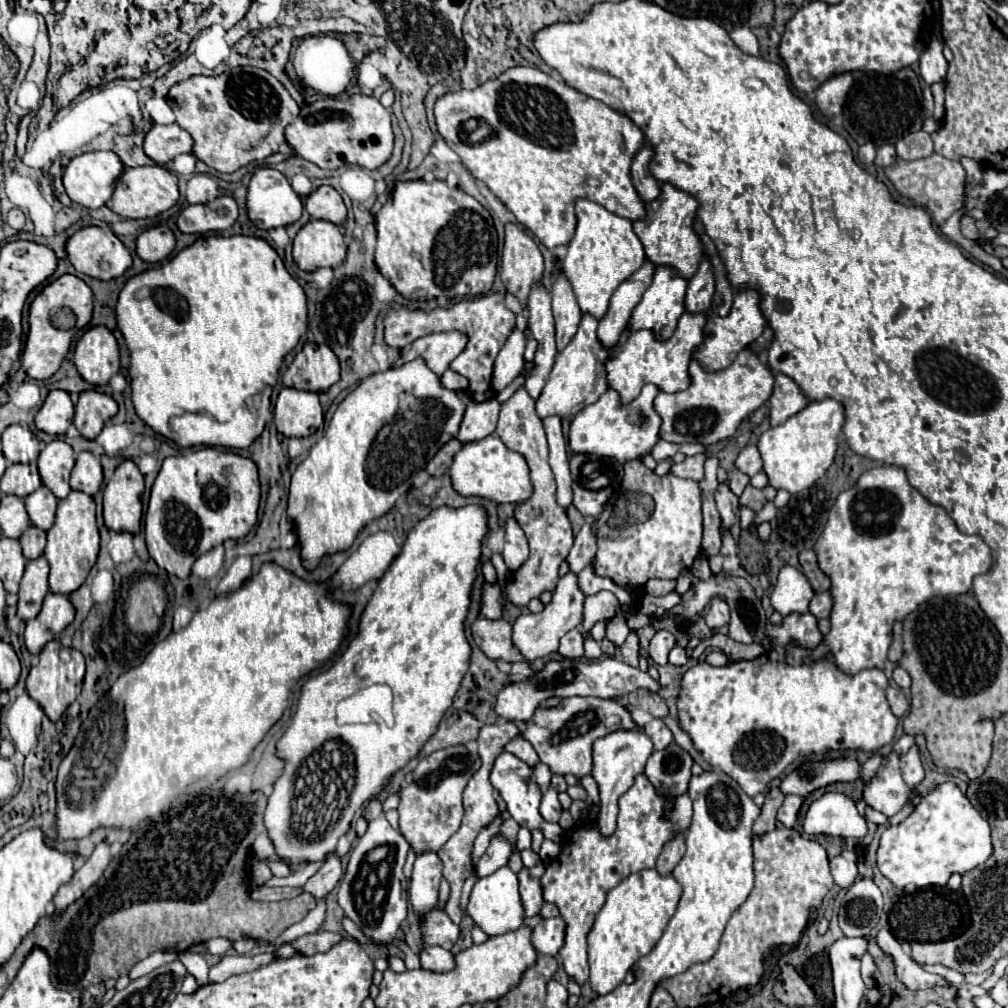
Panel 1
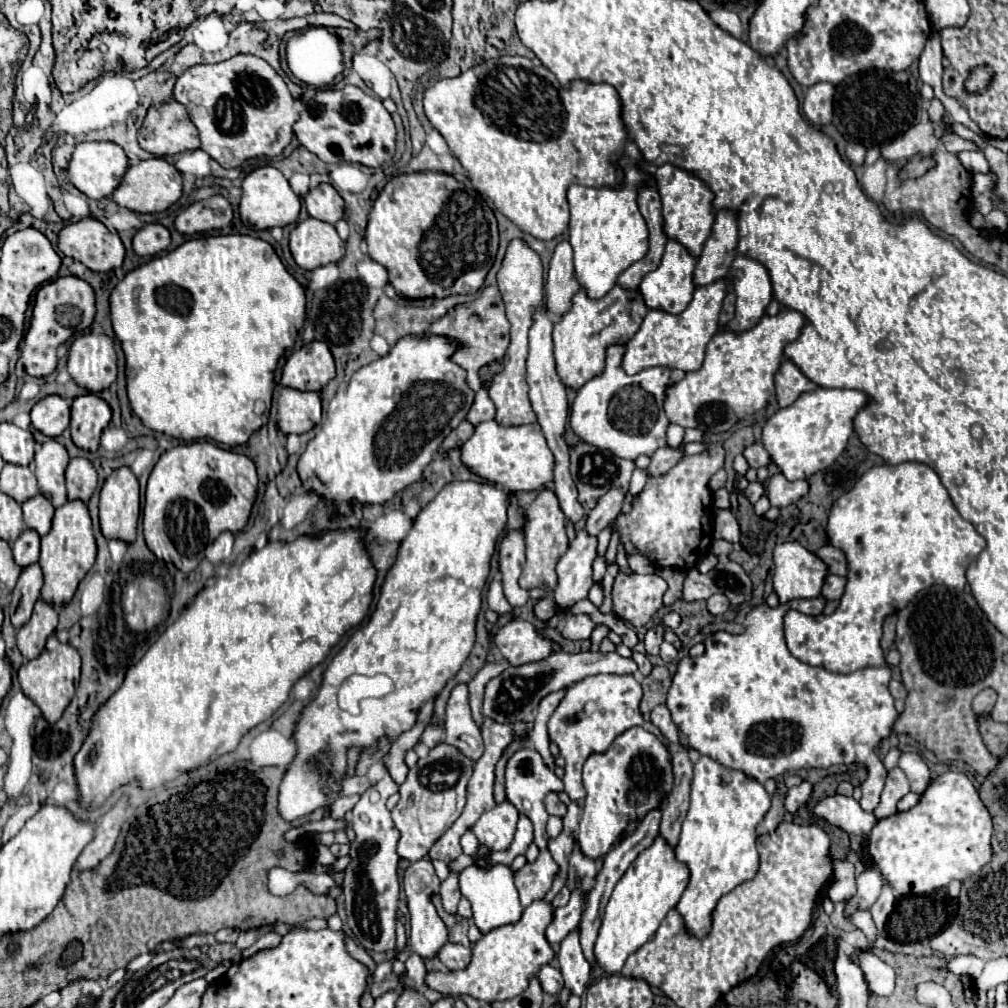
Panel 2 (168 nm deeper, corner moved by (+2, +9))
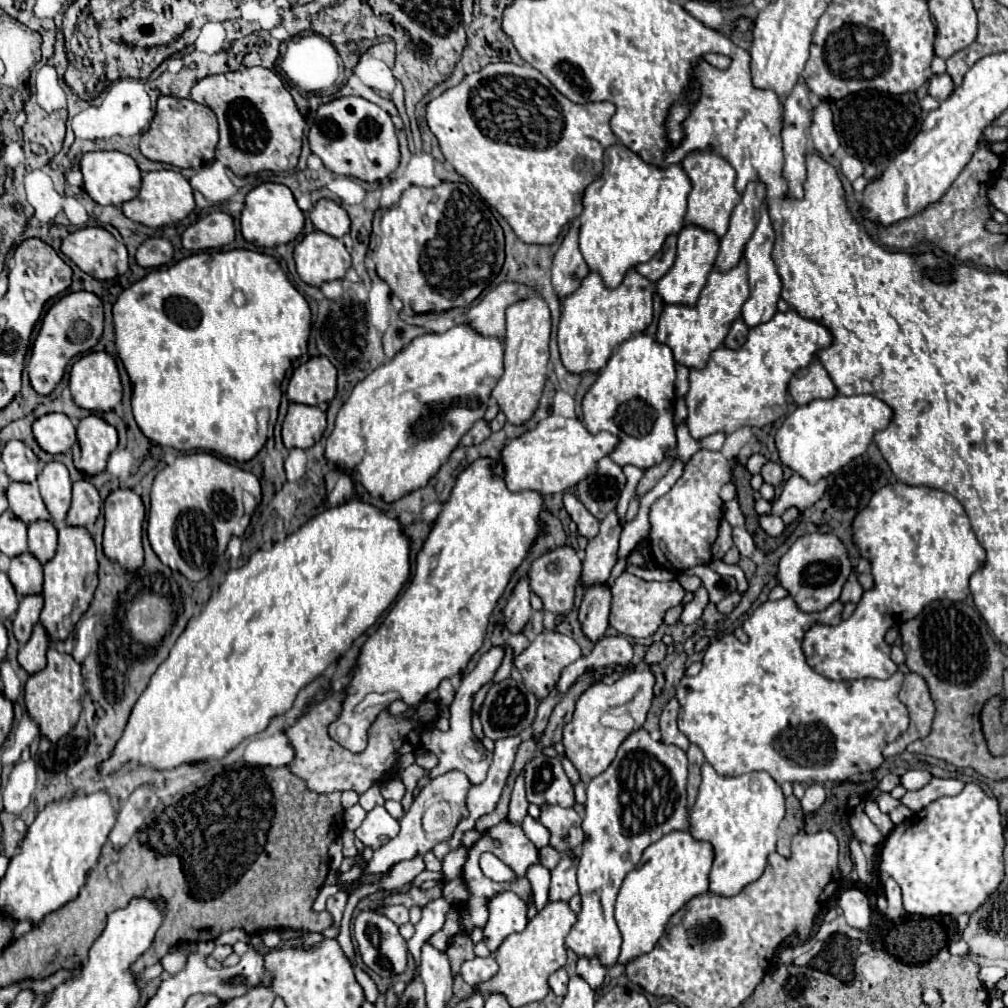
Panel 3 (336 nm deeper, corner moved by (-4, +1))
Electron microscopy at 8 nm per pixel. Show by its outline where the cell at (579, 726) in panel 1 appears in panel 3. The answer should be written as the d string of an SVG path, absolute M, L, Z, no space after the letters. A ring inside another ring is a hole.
M627 670L617 682L613 684L591 684L577 700L575 704L575 714L571 718L569 724L565 724L563 728L563 746L565 746L565 758L569 758L573 762L573 766L579 772L581 782L587 786L591 782L591 778L595 778L597 774L605 772L609 768L609 764L613 762L621 742L635 730L639 730L647 718L647 712L651 708L651 700L653 700L653 672L651 670ZM629 714L629 732L619 728L613 718L625 716Z

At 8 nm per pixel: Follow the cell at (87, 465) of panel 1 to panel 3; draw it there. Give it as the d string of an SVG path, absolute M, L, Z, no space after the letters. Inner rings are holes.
M87 478L73 482L73 502L67 514L67 524L91 526L99 516L99 508L101 508L99 490Z

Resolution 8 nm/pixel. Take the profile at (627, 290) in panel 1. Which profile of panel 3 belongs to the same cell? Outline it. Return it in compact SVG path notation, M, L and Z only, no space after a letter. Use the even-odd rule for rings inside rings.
M671 234L671 236L665 240L663 248L661 248L649 262L639 264L635 270L637 270L641 276L649 278L651 282L657 282L659 278L663 278L663 276L667 274L667 270L669 270L669 268L673 266L673 262L675 262L675 244L677 244L677 236Z

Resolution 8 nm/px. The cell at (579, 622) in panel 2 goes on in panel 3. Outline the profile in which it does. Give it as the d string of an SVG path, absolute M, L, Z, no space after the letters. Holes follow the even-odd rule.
M603 584L589 588L583 596L579 608L579 624L583 634L591 642L597 642L609 626L609 602L611 602L611 594L609 588Z

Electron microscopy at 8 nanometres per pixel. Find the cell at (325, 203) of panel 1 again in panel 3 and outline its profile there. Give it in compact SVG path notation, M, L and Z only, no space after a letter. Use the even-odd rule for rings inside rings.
M321 198L309 212L309 218L313 220L317 230L335 238L341 238L343 234L347 234L351 224L349 214L335 200L329 200L329 198Z

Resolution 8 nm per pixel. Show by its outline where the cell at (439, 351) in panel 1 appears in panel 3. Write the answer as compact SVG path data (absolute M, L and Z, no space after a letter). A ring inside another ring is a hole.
M501 282L483 296L477 306L471 306L465 314L465 324L481 336L493 336L505 340L505 310L509 304L525 298L527 286L515 282Z

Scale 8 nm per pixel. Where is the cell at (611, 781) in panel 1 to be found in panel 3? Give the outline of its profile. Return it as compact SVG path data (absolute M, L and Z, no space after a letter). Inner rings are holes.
M643 728L631 732L619 746L611 766L587 784L583 818L585 842L577 868L581 912L577 914L577 924L565 938L565 946L577 956L597 956L607 968L617 964L621 950L621 934L613 918L617 892L649 844L673 830L689 828L685 784L685 752L677 746L655 742Z

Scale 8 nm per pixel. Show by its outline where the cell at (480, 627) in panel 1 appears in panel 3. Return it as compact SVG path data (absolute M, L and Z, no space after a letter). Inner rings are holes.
M547 630L547 632L537 634L537 636L529 642L529 646L527 646L521 654L515 656L515 668L519 670L519 674L521 674L523 682L525 682L525 686L529 688L529 692L533 692L533 694L541 700L541 698L545 698L545 696L549 694L549 690L555 686L555 682L559 680L561 670L563 670L567 664L575 662L577 658L581 658L581 650L579 650L579 646L577 646L577 642L575 642L573 638L563 636L563 634L559 634L559 632L553 632L553 630Z

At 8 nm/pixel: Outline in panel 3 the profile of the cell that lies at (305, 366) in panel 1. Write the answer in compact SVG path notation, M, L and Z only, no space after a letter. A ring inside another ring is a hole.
M315 356L301 364L287 386L291 402L319 406L331 402L337 392L337 370L325 356Z

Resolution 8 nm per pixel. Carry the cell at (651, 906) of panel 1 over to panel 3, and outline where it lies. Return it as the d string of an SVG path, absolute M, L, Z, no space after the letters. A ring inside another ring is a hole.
M669 832L651 844L641 862L625 876L615 902L615 920L623 936L619 964L629 964L641 954L653 950L665 932L669 918L679 912L691 898L705 894L709 886L709 870L713 848L707 842L697 842L689 832Z

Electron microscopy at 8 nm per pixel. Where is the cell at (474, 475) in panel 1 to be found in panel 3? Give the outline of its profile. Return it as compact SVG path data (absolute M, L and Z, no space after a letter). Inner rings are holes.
M551 414L541 420L533 430L527 430L517 438L507 440L499 458L499 466L503 470L501 478L511 492L533 490L543 496L553 492L565 492L589 474L593 474L597 460L607 456L617 446L617 442L619 438L609 432L589 434L577 418L563 418Z

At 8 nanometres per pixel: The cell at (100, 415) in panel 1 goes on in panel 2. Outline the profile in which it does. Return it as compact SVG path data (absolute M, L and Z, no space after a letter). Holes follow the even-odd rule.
M83 394L71 404L71 440L77 448L95 452L101 432L111 420L111 408L97 394Z

